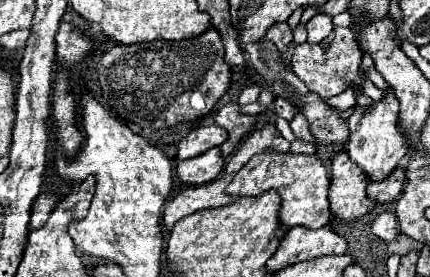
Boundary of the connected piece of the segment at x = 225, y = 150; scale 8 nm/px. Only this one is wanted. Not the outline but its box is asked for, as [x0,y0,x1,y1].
[214,103,256,157]

